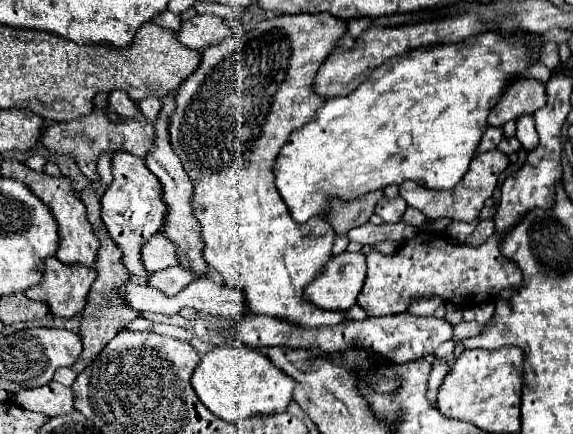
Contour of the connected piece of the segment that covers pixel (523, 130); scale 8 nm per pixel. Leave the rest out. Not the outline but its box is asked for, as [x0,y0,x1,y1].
[516,114,538,152]

